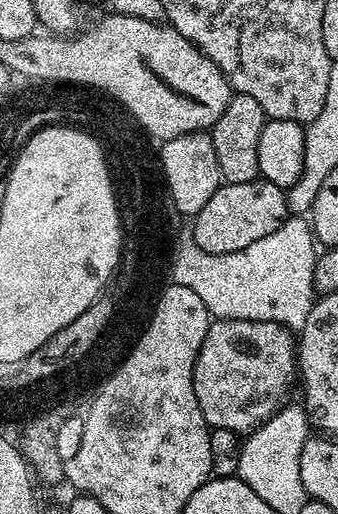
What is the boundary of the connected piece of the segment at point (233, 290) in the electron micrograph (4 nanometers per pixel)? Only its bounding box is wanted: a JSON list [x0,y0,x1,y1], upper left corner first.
[172,216,316,331]

